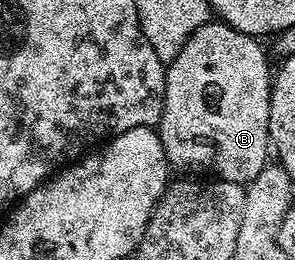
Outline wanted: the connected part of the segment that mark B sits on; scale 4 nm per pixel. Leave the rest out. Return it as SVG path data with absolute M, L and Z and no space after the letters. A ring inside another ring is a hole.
M211 19L191 35L180 55L166 65L164 111L156 128L160 143L164 143L164 155L175 170L187 169L190 175L209 175L245 187L267 165L269 157L266 156L272 153L268 131L272 65L270 69L262 45L259 38L236 31L221 20Z

